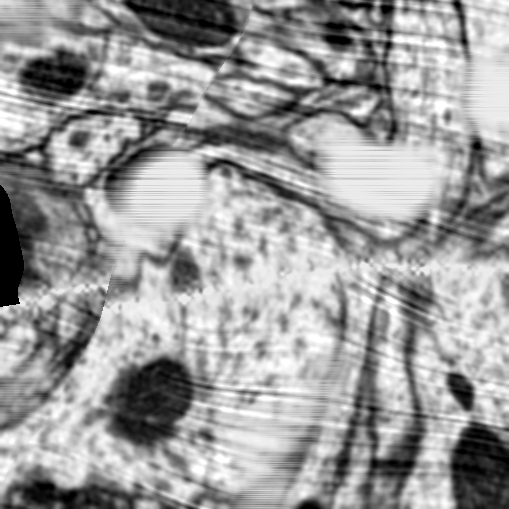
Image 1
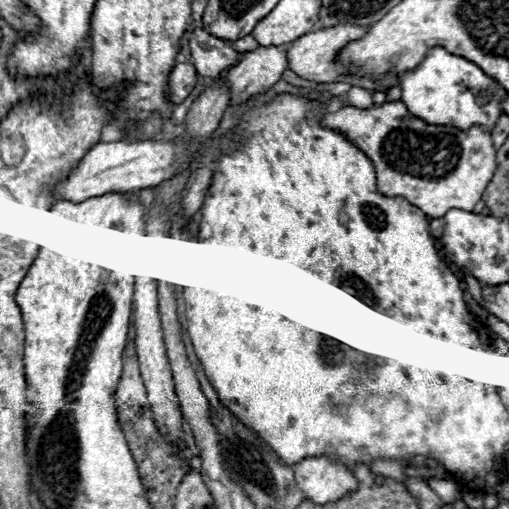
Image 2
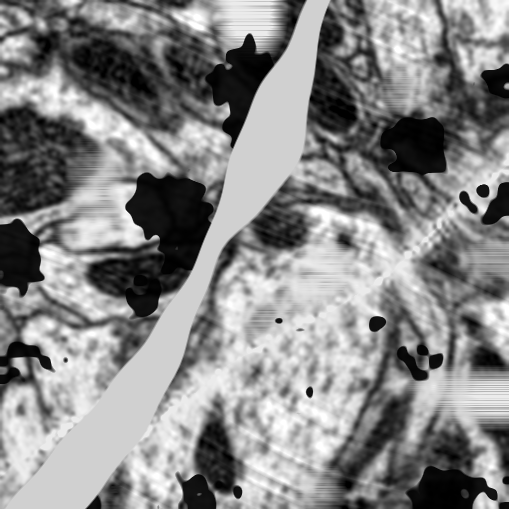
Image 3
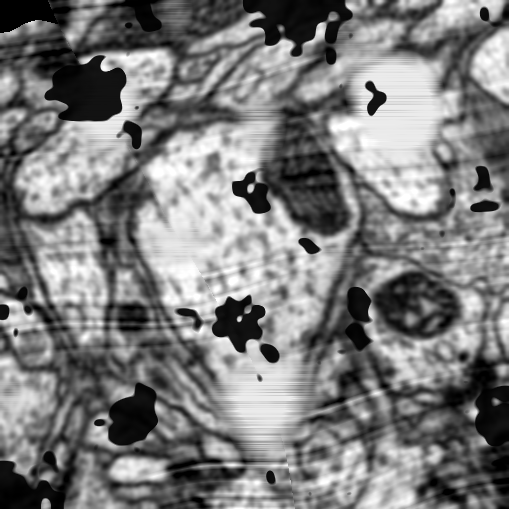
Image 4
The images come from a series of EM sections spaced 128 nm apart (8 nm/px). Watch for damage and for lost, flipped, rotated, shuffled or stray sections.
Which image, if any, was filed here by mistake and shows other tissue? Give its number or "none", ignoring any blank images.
none

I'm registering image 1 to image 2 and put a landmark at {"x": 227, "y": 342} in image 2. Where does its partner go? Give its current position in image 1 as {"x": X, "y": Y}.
{"x": 291, "y": 361}

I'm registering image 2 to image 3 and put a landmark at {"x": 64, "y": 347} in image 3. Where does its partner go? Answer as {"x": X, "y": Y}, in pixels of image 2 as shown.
{"x": 486, "y": 235}

